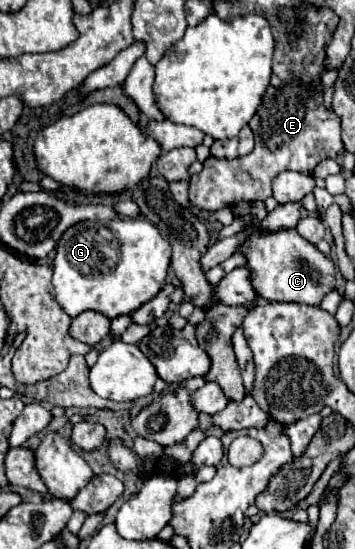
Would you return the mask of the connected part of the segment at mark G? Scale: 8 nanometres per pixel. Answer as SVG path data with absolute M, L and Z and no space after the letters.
M142 216L108 220L108 222L78 222L76 226L68 228L62 234L56 246L56 256L52 266L54 298L70 316L78 316L86 310L100 312L110 320L128 314L132 310L138 310L144 302L152 300L162 290L170 266L170 252L172 252L170 244L160 236L156 226Z

